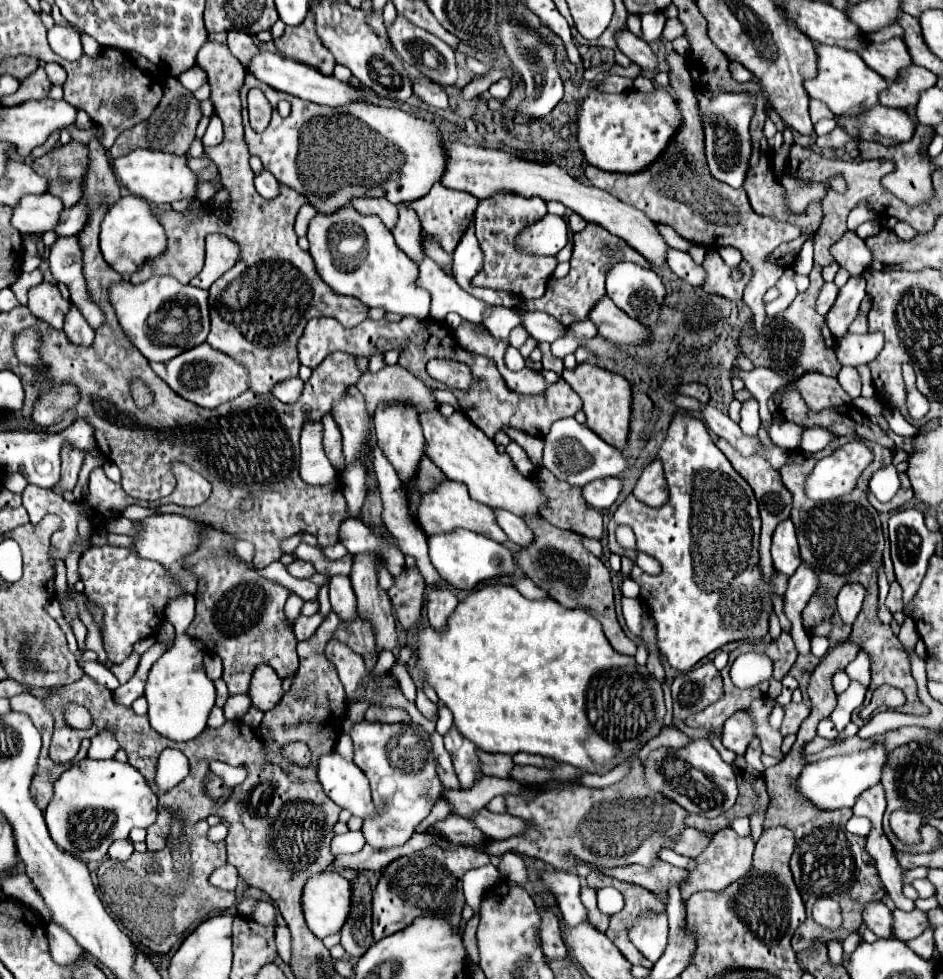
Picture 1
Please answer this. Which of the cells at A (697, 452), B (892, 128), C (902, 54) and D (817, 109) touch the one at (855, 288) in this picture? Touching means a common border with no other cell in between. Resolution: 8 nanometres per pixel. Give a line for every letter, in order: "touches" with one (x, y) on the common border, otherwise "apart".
A: apart
B: apart
C: apart
D: apart

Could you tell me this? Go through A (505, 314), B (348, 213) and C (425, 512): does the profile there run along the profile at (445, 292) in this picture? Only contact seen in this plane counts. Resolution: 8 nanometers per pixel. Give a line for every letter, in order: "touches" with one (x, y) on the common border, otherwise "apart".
A: touches (484, 314)
B: touches (425, 289)
C: apart

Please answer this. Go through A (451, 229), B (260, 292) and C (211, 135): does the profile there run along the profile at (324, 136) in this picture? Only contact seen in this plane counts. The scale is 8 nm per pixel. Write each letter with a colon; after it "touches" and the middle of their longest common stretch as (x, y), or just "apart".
A: touches (425, 194)
B: touches (242, 116)
C: apart

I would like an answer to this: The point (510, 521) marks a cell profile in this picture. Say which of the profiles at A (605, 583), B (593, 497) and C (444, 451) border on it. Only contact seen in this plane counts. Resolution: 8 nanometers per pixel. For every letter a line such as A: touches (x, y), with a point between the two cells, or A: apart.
A: touches (532, 532)
B: apart
C: touches (510, 512)

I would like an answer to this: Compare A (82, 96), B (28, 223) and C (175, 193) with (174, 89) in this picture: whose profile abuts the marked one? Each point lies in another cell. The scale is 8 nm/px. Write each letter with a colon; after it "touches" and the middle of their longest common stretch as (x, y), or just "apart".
A: touches (142, 121)
B: apart
C: touches (151, 149)

